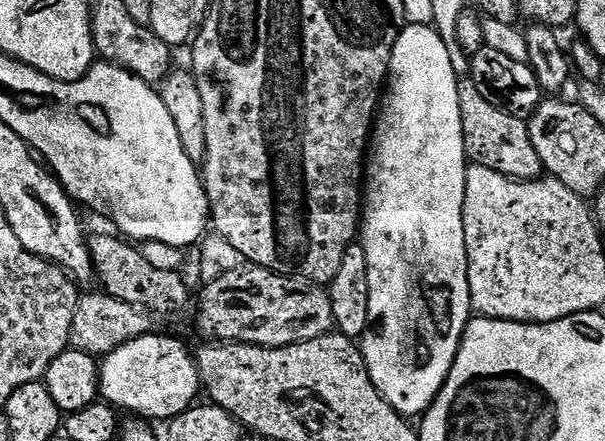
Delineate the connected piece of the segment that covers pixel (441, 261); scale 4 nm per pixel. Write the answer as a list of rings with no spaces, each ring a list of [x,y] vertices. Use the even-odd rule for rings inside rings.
[[[407,25],[399,33],[395,41],[395,49],[389,66],[389,78],[375,116],[375,126],[371,132],[371,150],[367,155],[367,162],[363,172],[363,218],[359,228],[359,242],[367,253],[369,266],[369,292],[371,305],[369,306],[370,327],[359,340],[359,346],[367,373],[371,373],[371,381],[375,389],[400,415],[406,417],[424,416],[425,410],[435,401],[439,389],[444,385],[449,375],[451,365],[457,356],[465,326],[471,318],[471,293],[469,292],[469,258],[465,244],[465,226],[463,225],[463,201],[465,200],[465,142],[463,141],[463,125],[459,117],[459,93],[457,85],[459,78],[451,67],[450,54],[434,26]]]

